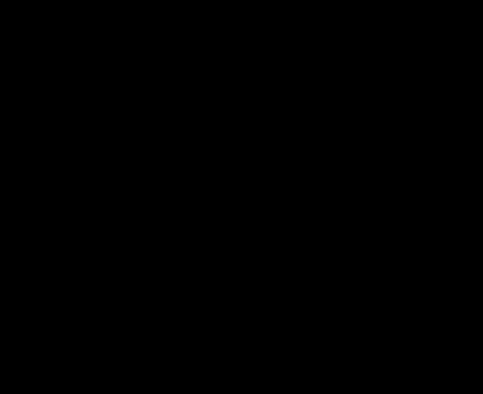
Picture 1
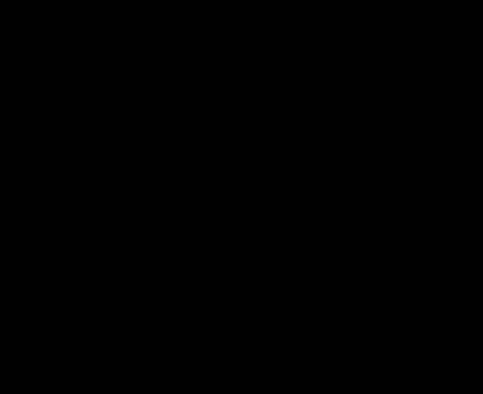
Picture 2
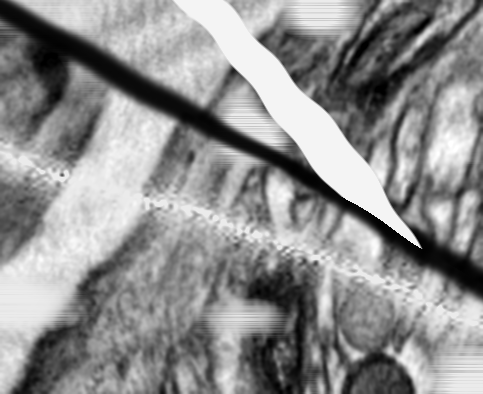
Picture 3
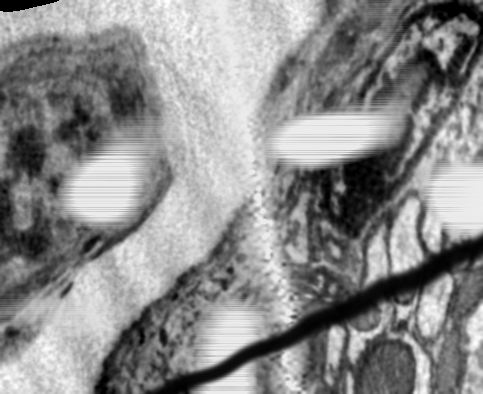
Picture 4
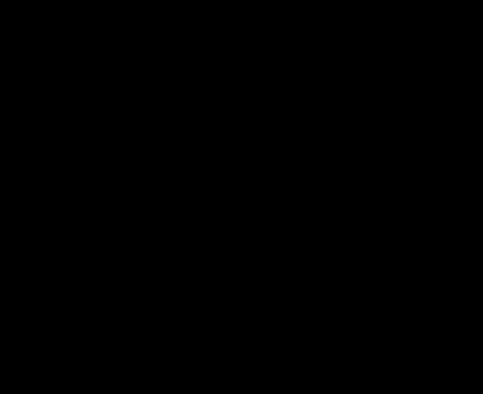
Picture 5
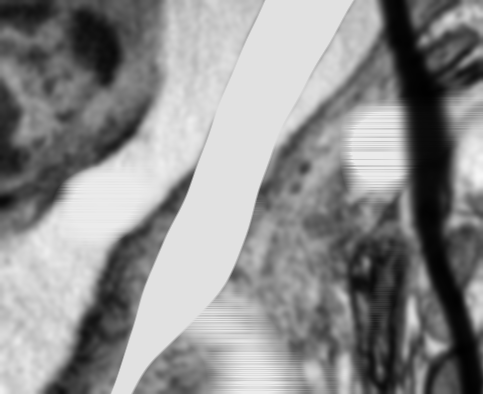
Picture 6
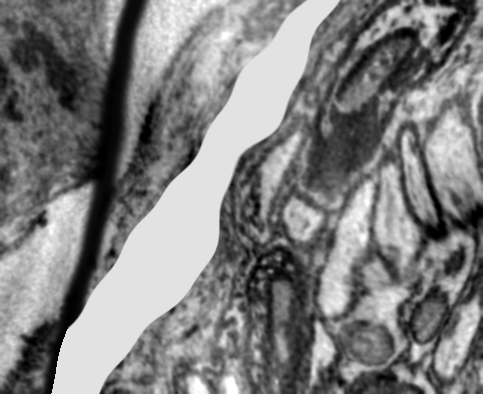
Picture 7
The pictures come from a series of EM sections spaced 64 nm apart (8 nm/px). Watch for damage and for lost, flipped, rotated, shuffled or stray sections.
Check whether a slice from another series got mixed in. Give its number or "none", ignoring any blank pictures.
none

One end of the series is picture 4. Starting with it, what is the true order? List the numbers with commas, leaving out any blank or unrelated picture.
4, 7, 6, 3

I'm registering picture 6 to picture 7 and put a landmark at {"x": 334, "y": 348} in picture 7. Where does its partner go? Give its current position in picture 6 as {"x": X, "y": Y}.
{"x": 421, "y": 329}

